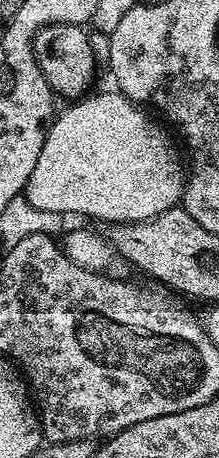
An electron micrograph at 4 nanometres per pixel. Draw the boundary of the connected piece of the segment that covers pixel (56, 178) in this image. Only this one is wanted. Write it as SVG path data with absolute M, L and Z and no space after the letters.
M120 91L112 92L113 93L94 92L92 95L86 95L74 100L72 103L66 104L69 106L67 106L62 113L60 110L60 112L54 116L53 124L49 126L45 134L43 151L39 151L39 163L35 163L35 171L31 171L31 179L25 184L23 196L30 201L31 207L37 207L41 211L57 212L62 215L78 213L81 217L94 217L97 221L122 223L150 220L153 216L163 215L168 209L175 208L179 205L181 194L185 191L185 178L187 173L183 168L182 154L181 157L177 154L177 149L173 146L172 139L169 138L170 130L166 128L160 120L157 120L158 122L152 121L152 119L148 117L150 114L146 112L142 106L124 97Z

